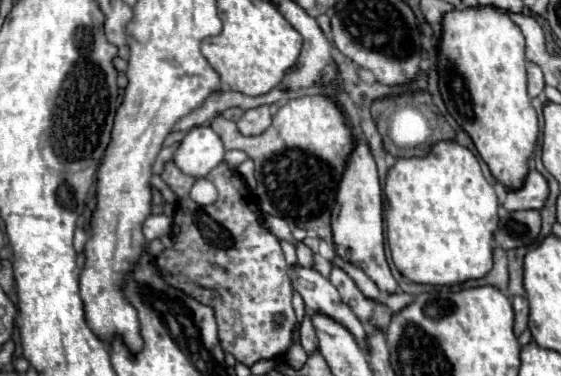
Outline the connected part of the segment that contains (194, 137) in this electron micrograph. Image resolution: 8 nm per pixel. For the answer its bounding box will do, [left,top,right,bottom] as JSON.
[174,126,226,178]

